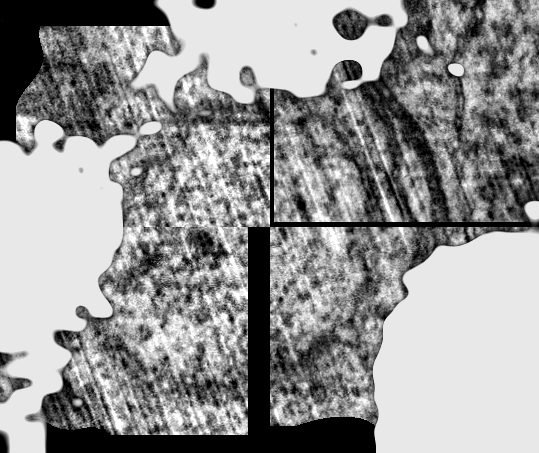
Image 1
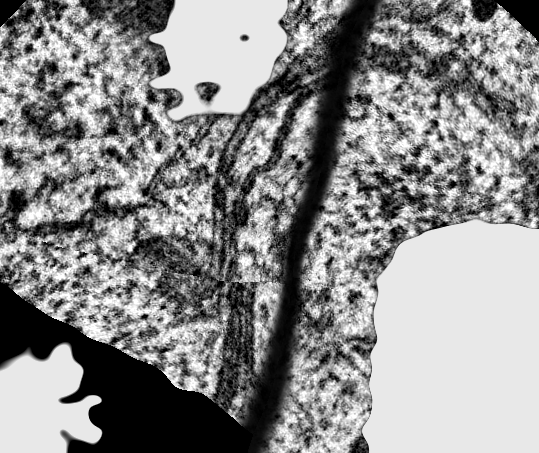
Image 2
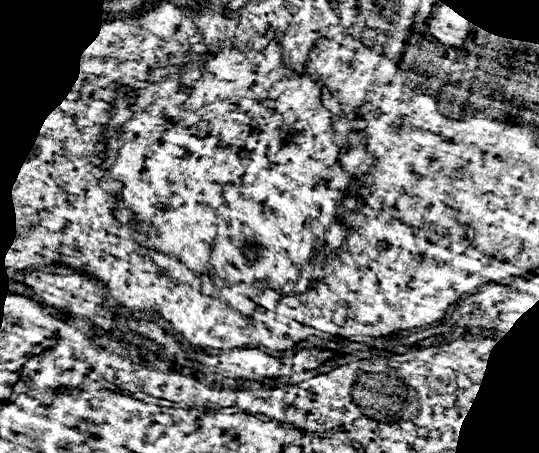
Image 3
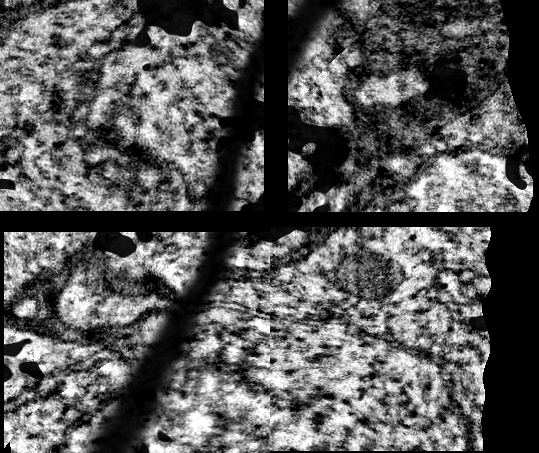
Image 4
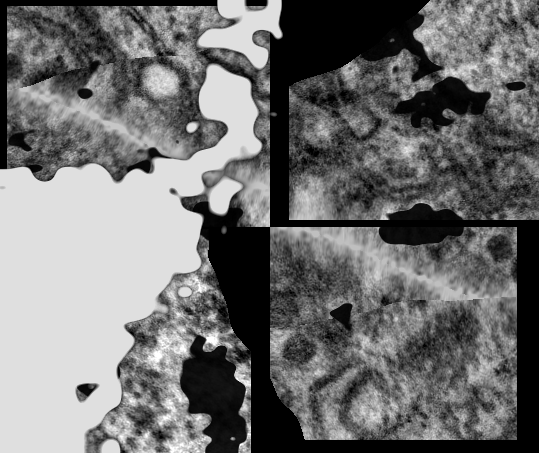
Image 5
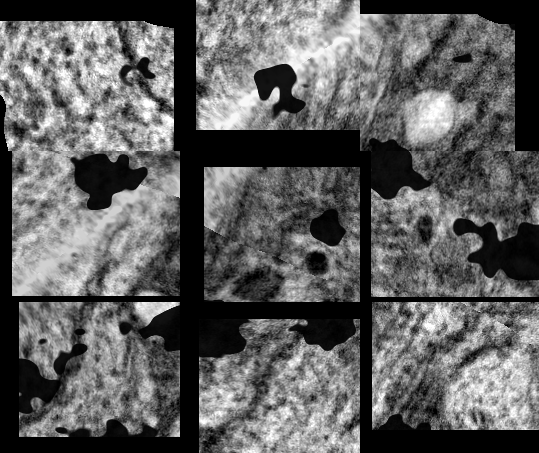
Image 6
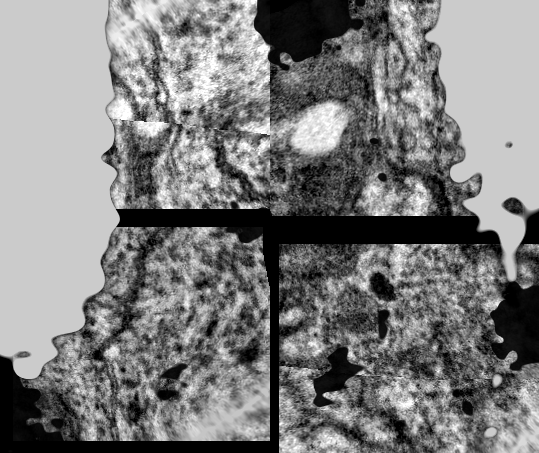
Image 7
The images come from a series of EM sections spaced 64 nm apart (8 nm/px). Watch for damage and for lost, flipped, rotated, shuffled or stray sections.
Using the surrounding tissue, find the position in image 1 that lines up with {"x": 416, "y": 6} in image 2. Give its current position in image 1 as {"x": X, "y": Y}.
{"x": 325, "y": 396}

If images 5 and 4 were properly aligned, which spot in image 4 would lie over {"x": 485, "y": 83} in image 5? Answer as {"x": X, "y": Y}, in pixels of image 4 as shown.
{"x": 426, "y": 193}

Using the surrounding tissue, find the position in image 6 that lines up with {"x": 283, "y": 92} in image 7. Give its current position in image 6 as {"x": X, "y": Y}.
{"x": 473, "y": 74}

